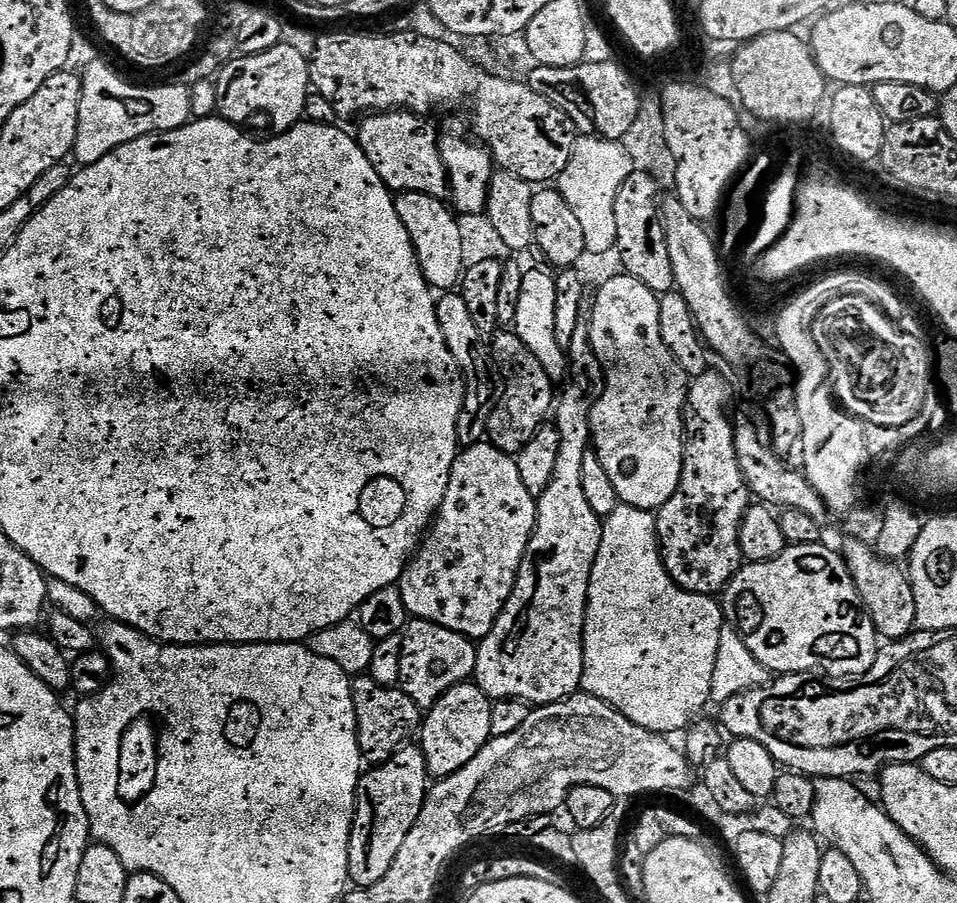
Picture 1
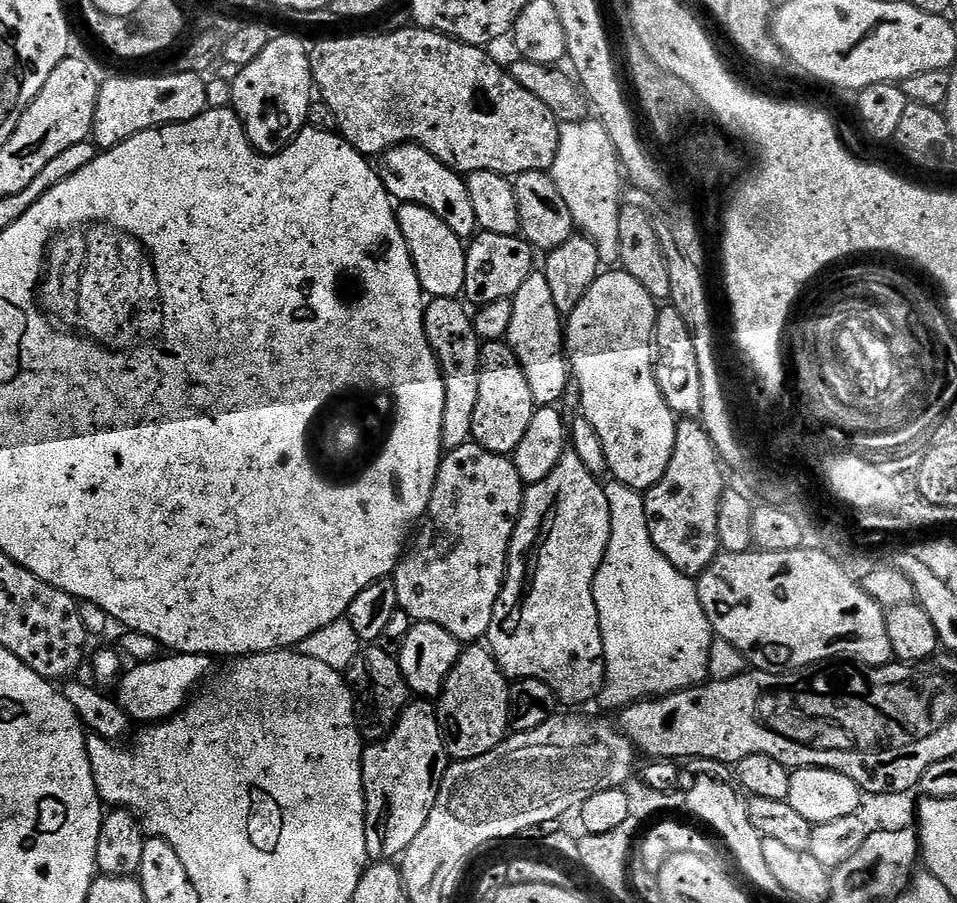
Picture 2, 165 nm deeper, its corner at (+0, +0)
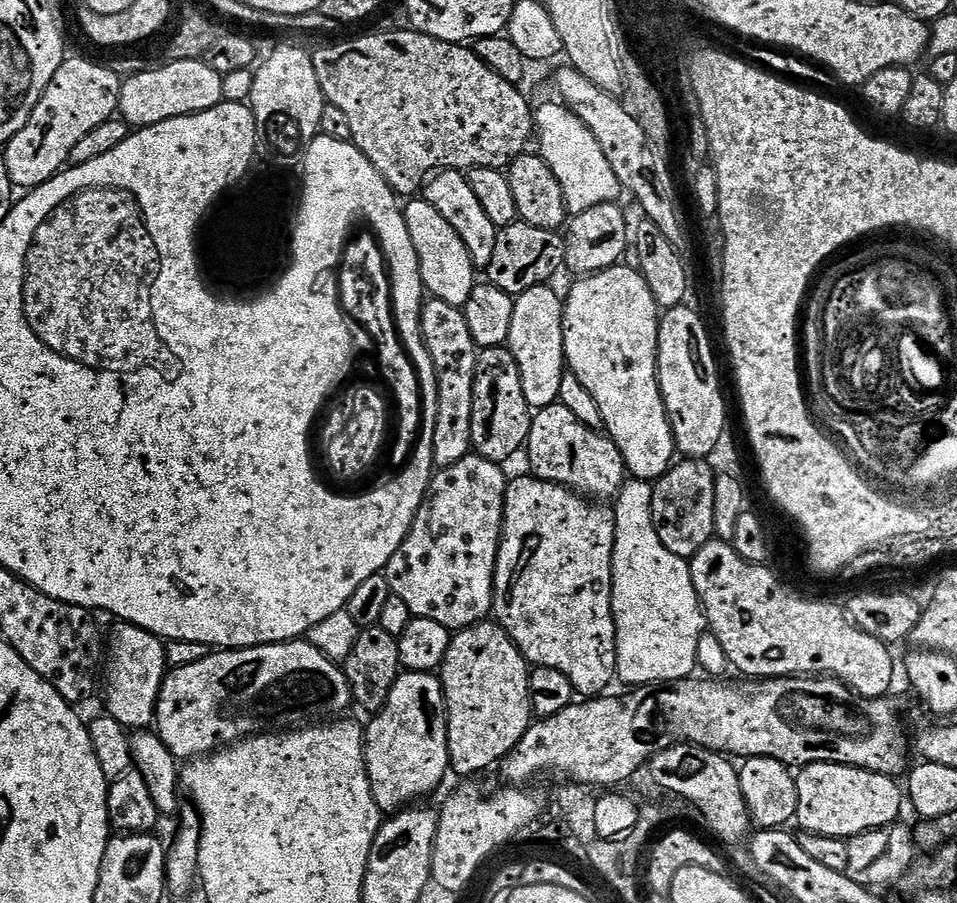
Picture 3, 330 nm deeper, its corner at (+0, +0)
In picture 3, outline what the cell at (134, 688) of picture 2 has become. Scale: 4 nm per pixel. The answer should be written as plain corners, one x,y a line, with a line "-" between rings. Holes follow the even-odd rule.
301,638
257,648
216,650
190,666
171,669
158,694
154,731
177,761
191,762
250,736
335,721
353,704
343,667

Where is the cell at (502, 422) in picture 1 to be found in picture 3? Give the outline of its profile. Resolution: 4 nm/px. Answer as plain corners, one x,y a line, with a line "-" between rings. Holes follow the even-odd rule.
508,347
482,348
478,352
478,366
474,374
474,418
472,419
472,447
475,455
504,466
516,451
528,442
534,409
522,394
522,374
518,362

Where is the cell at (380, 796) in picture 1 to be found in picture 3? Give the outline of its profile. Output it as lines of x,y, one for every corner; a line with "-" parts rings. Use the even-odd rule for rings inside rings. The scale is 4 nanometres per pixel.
401,671
400,676
394,682
394,690
390,690
390,698
386,698
386,706
382,711
375,713
372,720
366,724
364,733
364,761
370,778
370,790
374,794
374,802
378,802
381,813
395,814
409,806
415,805
423,796
428,796
444,780
444,775
449,775
450,765
448,763
448,707
444,705
444,687
440,685
439,675
430,672

